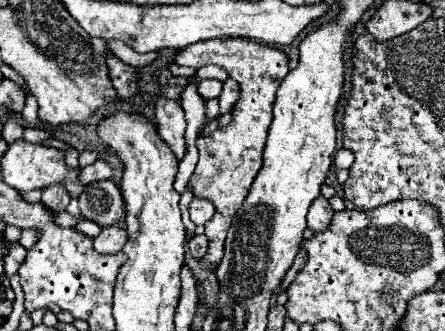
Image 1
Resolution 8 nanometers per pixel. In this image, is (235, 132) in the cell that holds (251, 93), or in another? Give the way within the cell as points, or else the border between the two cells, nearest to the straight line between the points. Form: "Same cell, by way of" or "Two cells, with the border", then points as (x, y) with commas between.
Same cell, by way of (248, 101), (240, 128)

